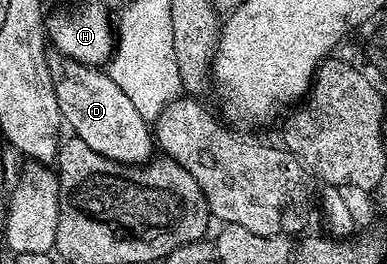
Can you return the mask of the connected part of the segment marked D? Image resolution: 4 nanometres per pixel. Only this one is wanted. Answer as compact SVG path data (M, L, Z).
M55 49L49 52L47 63L55 85L62 122L67 128L70 126L74 130L71 132L77 139L84 141L88 149L96 149L96 153L127 165L141 165L155 154L156 142L151 124L140 117L136 105L132 105L124 89L120 89L120 85L112 81L110 74L64 56Z

